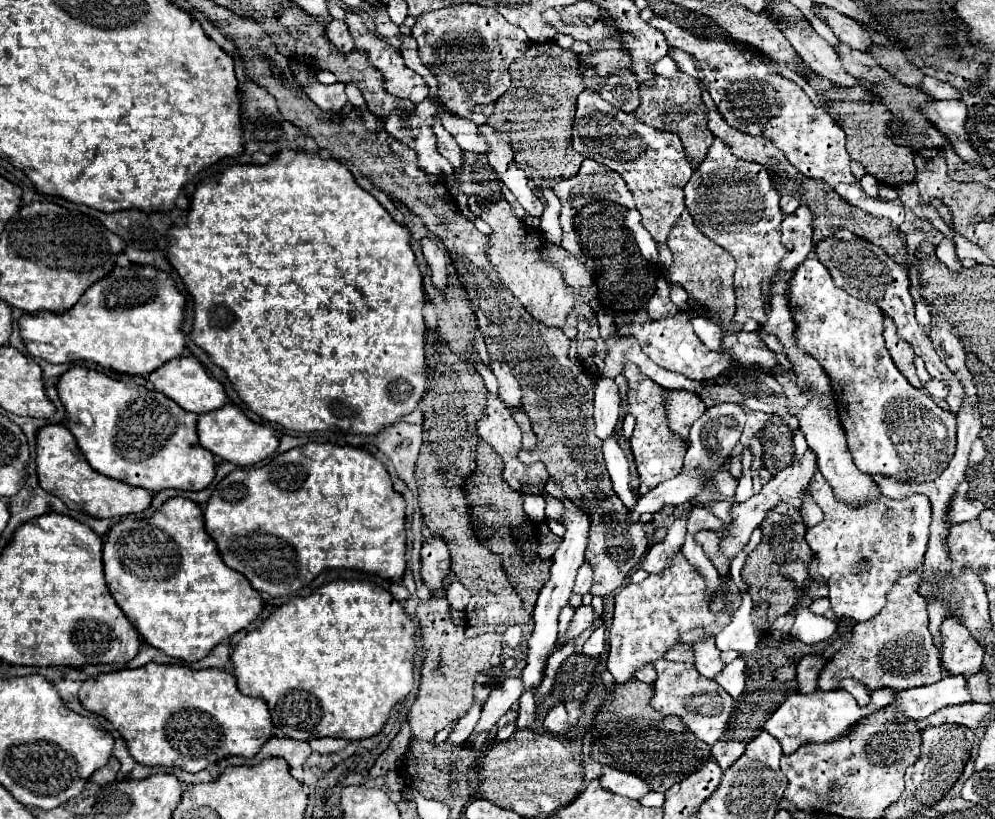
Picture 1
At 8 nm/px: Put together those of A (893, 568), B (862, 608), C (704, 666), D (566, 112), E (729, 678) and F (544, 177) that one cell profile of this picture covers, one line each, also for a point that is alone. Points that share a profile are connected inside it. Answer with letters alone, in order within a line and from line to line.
A B
C
D F
E

